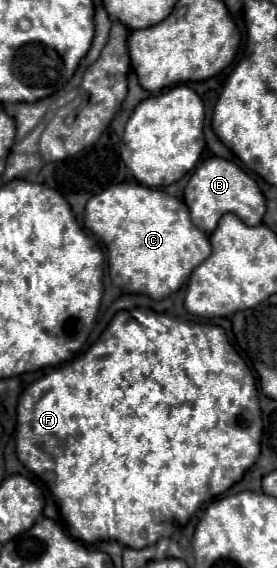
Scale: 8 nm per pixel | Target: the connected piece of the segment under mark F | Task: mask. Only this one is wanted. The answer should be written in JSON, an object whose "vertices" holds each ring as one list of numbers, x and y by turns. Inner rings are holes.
{"vertices":[[141,309,141,323,129,311,119,311,109,323,109,327,101,333,99,341,87,353,83,353,85,355,83,359,77,357,75,361,63,363,59,369,54,369,53,373,35,381,21,393,19,403,17,403,17,457,31,473,35,473,49,487,53,499,59,505,63,519,67,521,69,533,75,539,81,539,85,543,99,543,99,541,115,539,127,547,143,549,147,545,153,545,161,535,173,535,175,529,185,527,189,515,197,509,201,501,205,503,225,493,233,483,237,483,243,477,243,473,257,461,257,455,259,455,261,411,259,411,255,377,251,369,239,357,238,352,227,341,225,331,217,325,190,323,167,314,159,315,150,309],[91,355,105,357,105,359,95,359,95,363,89,363],[167,509,175,515,175,521,157,523,155,517,161,513,167,513]]}

